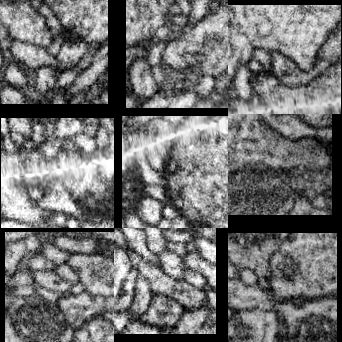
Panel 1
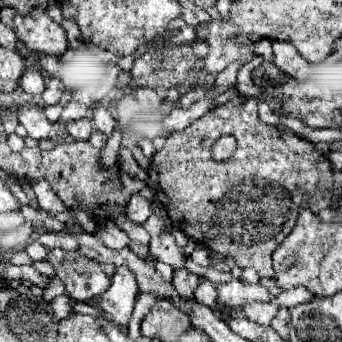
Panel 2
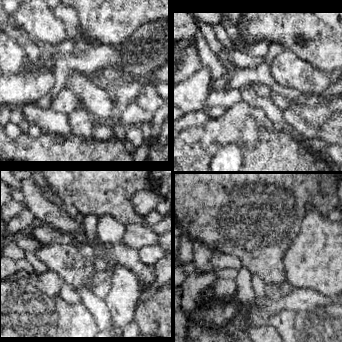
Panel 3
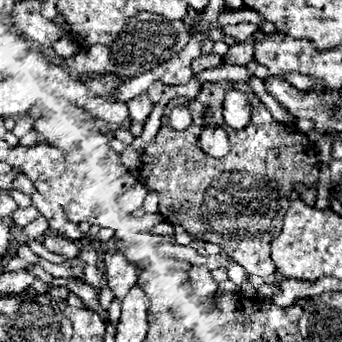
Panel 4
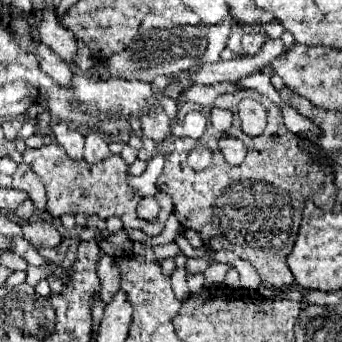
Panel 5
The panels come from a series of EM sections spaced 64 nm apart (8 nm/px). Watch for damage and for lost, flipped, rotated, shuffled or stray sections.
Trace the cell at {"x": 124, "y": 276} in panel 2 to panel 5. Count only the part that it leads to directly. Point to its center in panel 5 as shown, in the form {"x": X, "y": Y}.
{"x": 117, "y": 318}

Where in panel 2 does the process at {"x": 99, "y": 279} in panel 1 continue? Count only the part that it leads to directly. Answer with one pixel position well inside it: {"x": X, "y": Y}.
{"x": 84, "y": 278}

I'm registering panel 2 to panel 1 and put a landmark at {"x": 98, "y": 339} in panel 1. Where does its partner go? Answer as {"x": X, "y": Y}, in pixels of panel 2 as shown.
{"x": 86, "y": 337}

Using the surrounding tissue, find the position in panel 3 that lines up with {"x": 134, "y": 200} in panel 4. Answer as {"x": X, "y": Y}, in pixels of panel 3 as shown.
{"x": 149, "y": 203}

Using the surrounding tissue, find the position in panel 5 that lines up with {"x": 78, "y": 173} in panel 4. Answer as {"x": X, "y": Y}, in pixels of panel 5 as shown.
{"x": 84, "y": 175}

